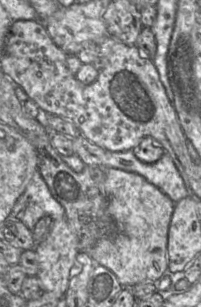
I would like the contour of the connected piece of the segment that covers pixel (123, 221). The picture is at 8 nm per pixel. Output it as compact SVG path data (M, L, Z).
M105 168L105 191L108 198L108 212L118 232L114 239L99 240L87 254L95 264L111 270L123 288L131 288L142 282L155 283L168 269L168 230L176 203L143 176L116 168Z

